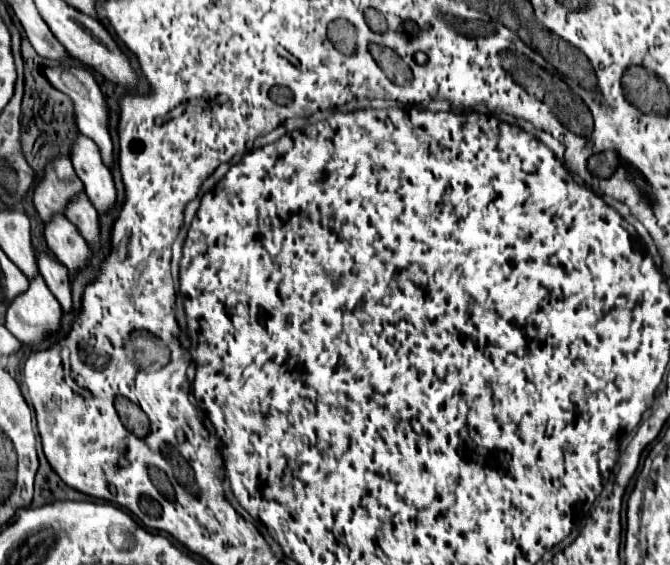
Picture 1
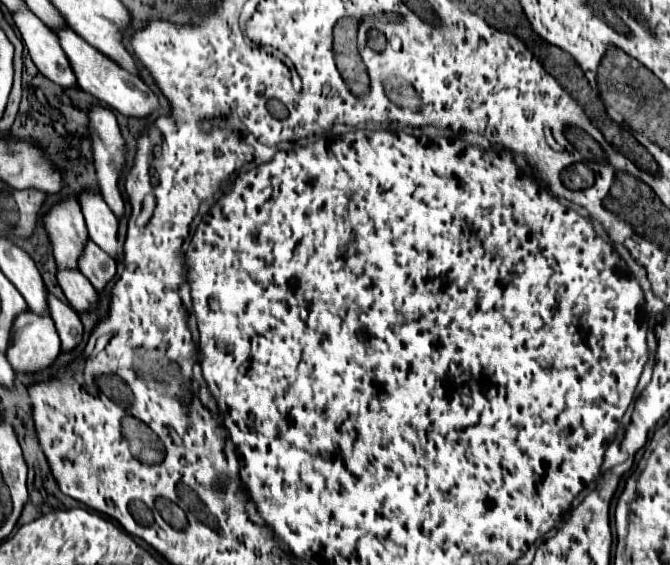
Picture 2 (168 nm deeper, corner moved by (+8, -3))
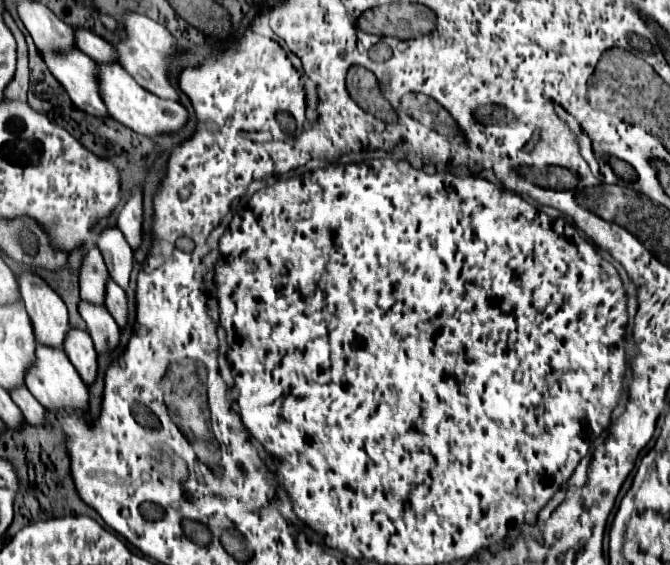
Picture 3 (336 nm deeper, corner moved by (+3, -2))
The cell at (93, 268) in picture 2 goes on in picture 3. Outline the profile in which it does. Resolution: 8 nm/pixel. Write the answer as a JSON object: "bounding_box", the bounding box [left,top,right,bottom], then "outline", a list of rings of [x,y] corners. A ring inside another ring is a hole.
{"bounding_box":[104,278,128,326],"outline":[[[108,278],[108,284],[106,284],[104,304],[108,306],[110,314],[114,314],[114,320],[118,322],[118,326],[124,326],[128,320],[128,302],[126,302],[124,290],[112,278]]]}

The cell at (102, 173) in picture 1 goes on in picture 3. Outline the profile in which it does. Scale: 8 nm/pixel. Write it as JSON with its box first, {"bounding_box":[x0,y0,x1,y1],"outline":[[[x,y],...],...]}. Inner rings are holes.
{"bounding_box":[96,226,132,290],"outline":[[[116,226],[104,228],[96,238],[96,246],[104,256],[110,276],[126,290],[132,272],[132,248],[122,232]]]}

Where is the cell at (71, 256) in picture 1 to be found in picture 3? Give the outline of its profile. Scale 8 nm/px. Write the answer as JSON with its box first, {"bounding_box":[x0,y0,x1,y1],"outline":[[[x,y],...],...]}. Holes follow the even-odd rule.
{"bounding_box":[78,300,120,354],"outline":[[[80,300],[78,312],[84,318],[84,322],[88,324],[88,332],[92,336],[92,340],[94,340],[96,352],[98,354],[112,352],[118,346],[120,326],[114,322],[114,318],[108,312],[108,308],[100,306],[100,304]]]}

